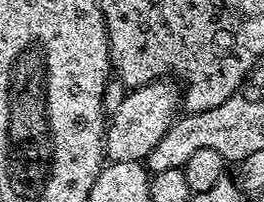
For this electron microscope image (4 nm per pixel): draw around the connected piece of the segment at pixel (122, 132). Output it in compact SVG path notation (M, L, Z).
M156 80L128 89L116 110L110 111L103 149L108 163L143 162L157 148L157 140L165 136L181 110L181 90L174 81Z

